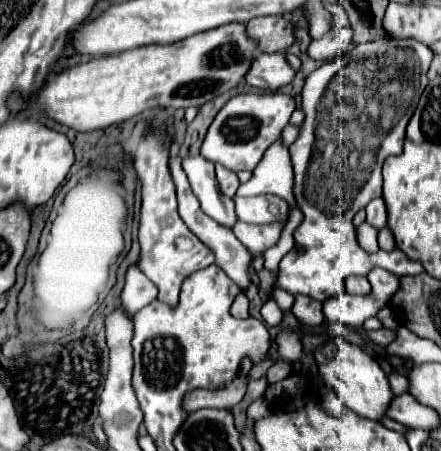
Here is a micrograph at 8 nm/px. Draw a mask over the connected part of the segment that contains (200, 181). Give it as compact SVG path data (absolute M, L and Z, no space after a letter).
M184 158L182 168L190 180L192 192L196 194L202 210L214 218L218 224L226 228L234 228L238 218L234 212L232 198L226 198L216 182L214 176L214 164L204 158Z

